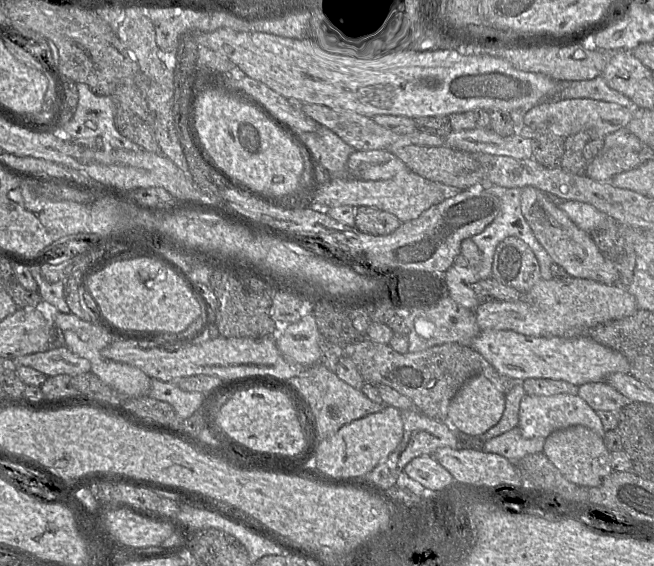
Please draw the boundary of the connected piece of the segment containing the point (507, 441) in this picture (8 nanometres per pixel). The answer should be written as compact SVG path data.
M517 426L486 441L482 451L499 454L516 465L524 456L542 452L545 437L525 438Z

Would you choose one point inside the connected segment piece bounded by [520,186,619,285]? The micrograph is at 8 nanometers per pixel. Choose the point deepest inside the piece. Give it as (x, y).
(573, 249)

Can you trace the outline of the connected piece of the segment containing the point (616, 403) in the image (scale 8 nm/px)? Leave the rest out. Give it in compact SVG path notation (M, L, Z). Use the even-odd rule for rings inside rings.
M605 381L578 386L578 396L594 411L620 412L630 400Z

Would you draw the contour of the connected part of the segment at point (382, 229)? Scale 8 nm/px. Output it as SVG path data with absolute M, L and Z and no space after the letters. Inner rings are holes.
M371 206L355 208L355 227L361 232L372 235L388 235L394 232L401 224L400 220L384 210Z

